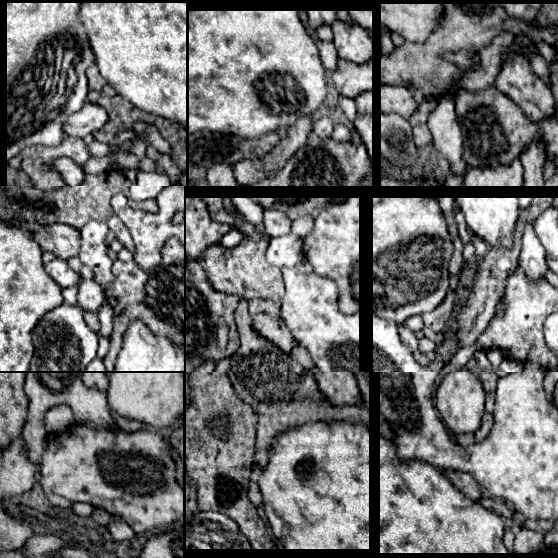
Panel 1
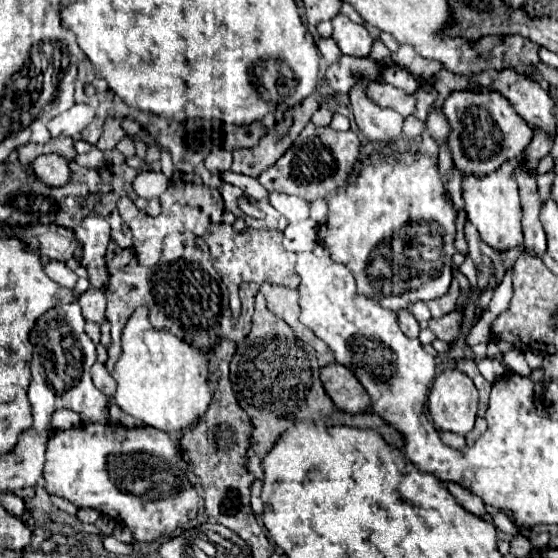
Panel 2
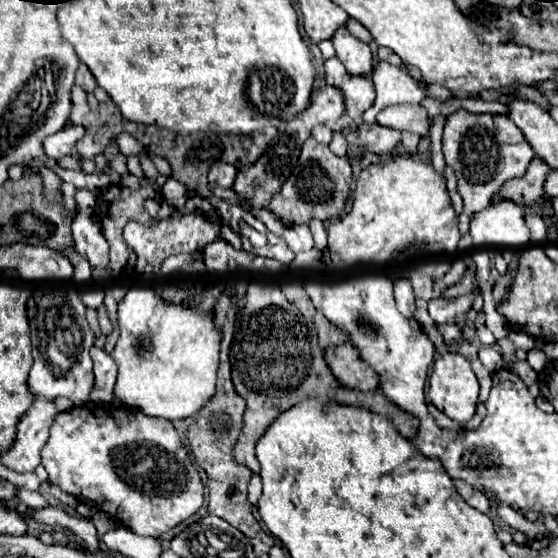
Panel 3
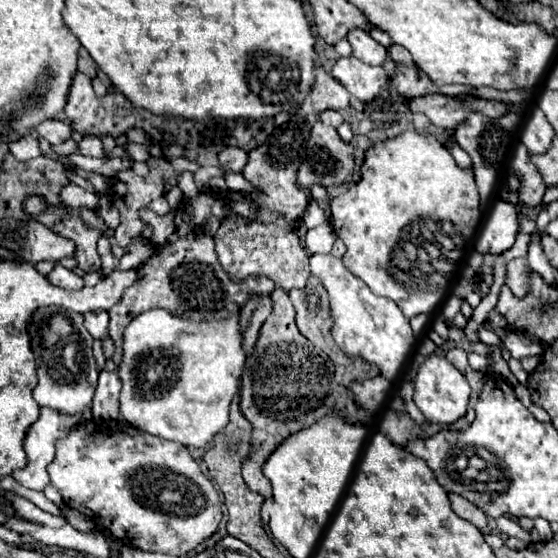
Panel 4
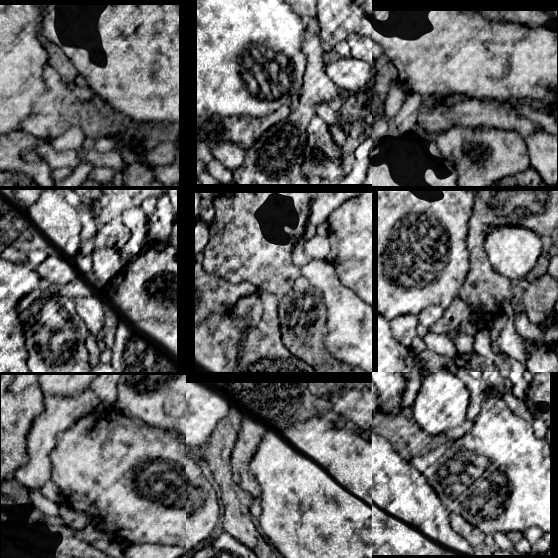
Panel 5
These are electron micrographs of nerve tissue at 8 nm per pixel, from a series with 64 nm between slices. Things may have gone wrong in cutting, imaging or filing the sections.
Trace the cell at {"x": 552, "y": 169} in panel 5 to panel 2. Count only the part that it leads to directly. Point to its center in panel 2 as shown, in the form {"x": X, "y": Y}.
{"x": 533, "y": 103}

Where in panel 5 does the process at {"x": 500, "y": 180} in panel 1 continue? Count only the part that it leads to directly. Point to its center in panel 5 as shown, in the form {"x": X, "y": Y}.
{"x": 513, "y": 251}

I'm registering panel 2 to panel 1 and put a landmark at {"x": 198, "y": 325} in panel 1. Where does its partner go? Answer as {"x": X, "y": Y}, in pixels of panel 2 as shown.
{"x": 212, "y": 314}

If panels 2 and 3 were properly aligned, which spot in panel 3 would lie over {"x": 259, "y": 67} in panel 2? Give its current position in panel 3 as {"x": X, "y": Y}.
{"x": 260, "y": 80}

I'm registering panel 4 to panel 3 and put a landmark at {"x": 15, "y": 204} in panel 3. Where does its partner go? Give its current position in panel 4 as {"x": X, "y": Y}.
{"x": 20, "y": 184}

